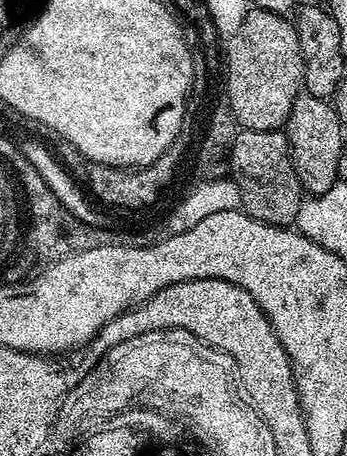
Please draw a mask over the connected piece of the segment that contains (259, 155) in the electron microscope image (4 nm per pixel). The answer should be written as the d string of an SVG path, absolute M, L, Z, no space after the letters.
M251 129L235 135L229 150L229 169L240 189L242 212L261 223L284 227L295 225L305 200L305 190L293 167L291 145L287 142L286 132Z

